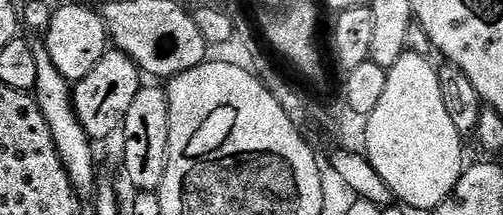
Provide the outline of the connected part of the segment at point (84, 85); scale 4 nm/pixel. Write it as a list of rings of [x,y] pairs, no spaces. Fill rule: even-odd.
[[[108,50],[103,55],[101,62],[85,74],[85,78],[74,81],[71,93],[72,106],[79,119],[79,124],[92,141],[98,142],[106,136],[111,136],[120,131],[123,127],[123,119],[133,106],[133,98],[137,98],[141,87],[141,71],[125,53],[118,50]]]

